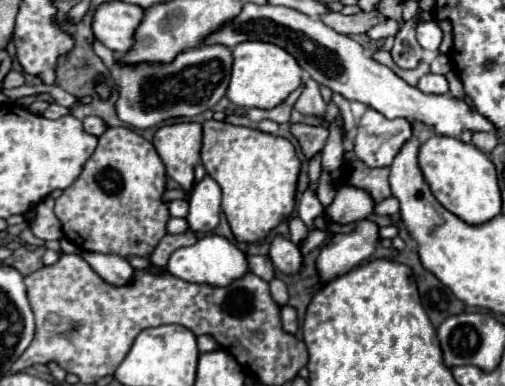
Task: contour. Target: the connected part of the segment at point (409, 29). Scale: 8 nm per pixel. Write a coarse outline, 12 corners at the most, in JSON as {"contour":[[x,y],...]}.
{"contour":[[417,19],[395,35],[391,57],[401,69],[415,69],[423,49],[415,39]]}

